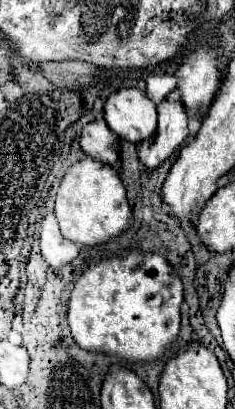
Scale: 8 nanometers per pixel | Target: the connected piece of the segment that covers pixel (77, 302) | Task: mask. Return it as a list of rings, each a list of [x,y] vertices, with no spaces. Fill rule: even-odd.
[[[128,252],[122,258],[100,260],[78,278],[68,302],[68,326],[74,342],[88,352],[116,354],[126,362],[148,364],[162,360],[168,348],[176,344],[180,332],[182,300],[182,282],[164,258],[150,252]]]

